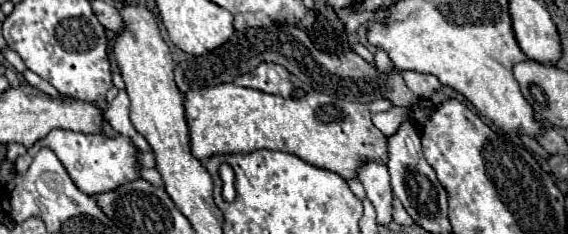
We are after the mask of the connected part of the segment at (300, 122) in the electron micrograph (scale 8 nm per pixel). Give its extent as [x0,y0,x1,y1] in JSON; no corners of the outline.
[186,84,386,180]

